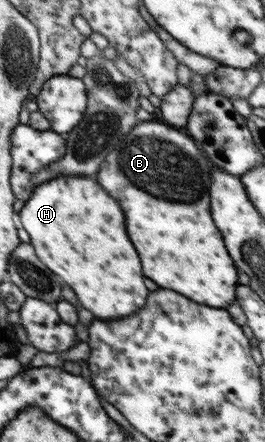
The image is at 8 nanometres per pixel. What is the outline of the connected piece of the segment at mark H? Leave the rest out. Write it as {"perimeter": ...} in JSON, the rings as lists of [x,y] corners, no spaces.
{"perimeter":[[[66,175],[56,180],[43,182],[34,188],[34,192],[20,210],[20,222],[30,238],[38,258],[78,294],[78,300],[84,308],[92,310],[96,318],[116,320],[126,318],[128,314],[144,306],[148,288],[144,286],[140,258],[128,238],[124,212],[120,204],[88,175]]]}

